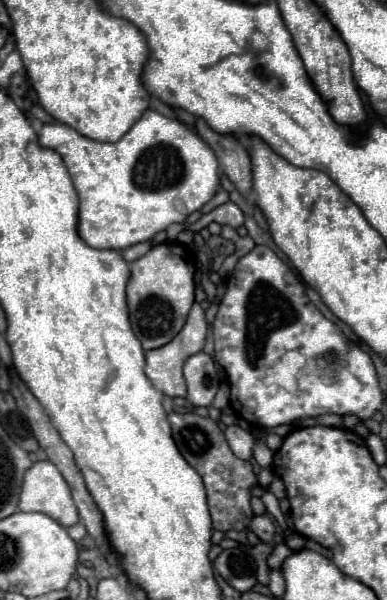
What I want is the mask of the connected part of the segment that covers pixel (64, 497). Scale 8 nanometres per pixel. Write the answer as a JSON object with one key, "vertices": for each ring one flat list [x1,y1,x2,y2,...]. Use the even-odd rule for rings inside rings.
{"vertices":[[48,460,36,462,26,470,18,508,22,512,48,514,64,528,70,528,80,520,68,484]]}

